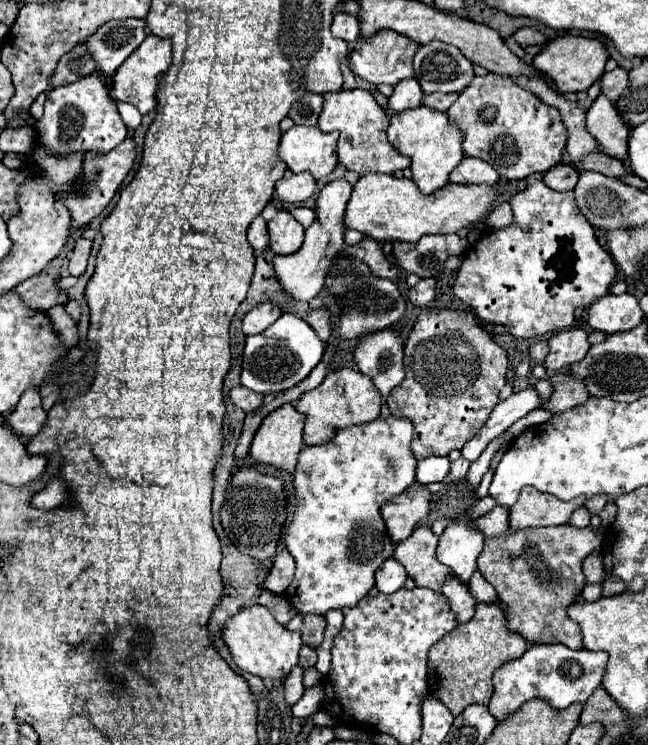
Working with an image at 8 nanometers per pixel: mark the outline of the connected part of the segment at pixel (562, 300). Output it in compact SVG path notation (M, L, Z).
M533 180L509 202L513 208L513 222L505 228L489 230L477 244L471 244L457 272L453 292L483 324L503 324L515 338L523 340L547 338L551 332L565 330L573 324L575 308L587 308L609 292L617 266L609 252L597 242L593 226L589 226L585 216L581 216L573 192L555 192L545 186L543 180Z

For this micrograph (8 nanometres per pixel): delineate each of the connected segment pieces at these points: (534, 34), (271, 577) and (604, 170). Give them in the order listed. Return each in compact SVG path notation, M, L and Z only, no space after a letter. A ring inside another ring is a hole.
M521 28L521 30L517 30L513 34L513 38L515 38L515 42L521 48L525 48L525 46L537 46L537 44L543 44L545 42L545 36L541 32L533 30L533 28Z
M281 550L275 558L273 558L273 566L263 582L263 586L271 592L277 592L277 594L285 594L287 586L291 584L293 580L293 574L295 574L295 562L293 562L293 556L287 554L287 550Z
M589 154L587 158L581 158L581 170L599 172L605 176L623 176L629 172L629 168L625 168L623 162L609 158L605 154Z

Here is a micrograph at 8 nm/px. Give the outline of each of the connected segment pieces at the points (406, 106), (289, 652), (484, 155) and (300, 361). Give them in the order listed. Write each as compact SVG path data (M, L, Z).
M415 78L399 82L393 90L393 94L387 100L387 110L391 114L401 114L405 110L413 110L421 106L421 98L423 98L423 90L419 86L419 82Z
M251 604L247 608L241 608L235 616L227 618L223 624L223 640L235 660L235 664L249 674L261 676L261 678L271 678L271 680L283 680L291 668L297 664L299 648L303 646L301 634L287 630L281 626L271 612L265 606Z
M489 72L483 78L475 76L471 86L463 90L447 110L447 116L463 134L465 156L489 162L505 180L523 180L537 172L545 174L561 162L561 152L567 144L567 130L559 110L543 104L531 92L517 88L517 84L503 74Z
M283 314L263 334L247 338L243 352L241 384L259 394L283 392L305 380L311 374L311 370L321 362L323 352L325 344L317 338L315 330L303 318L293 314Z

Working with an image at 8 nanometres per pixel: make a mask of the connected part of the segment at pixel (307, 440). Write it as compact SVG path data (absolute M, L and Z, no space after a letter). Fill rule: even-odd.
M341 368L333 370L325 376L325 380L311 392L305 392L297 402L295 408L305 414L305 428L303 428L303 444L313 446L313 444L325 444L329 442L335 432L359 426L365 422L371 422L379 416L383 404L381 392L375 388L369 376L355 372L351 368Z

